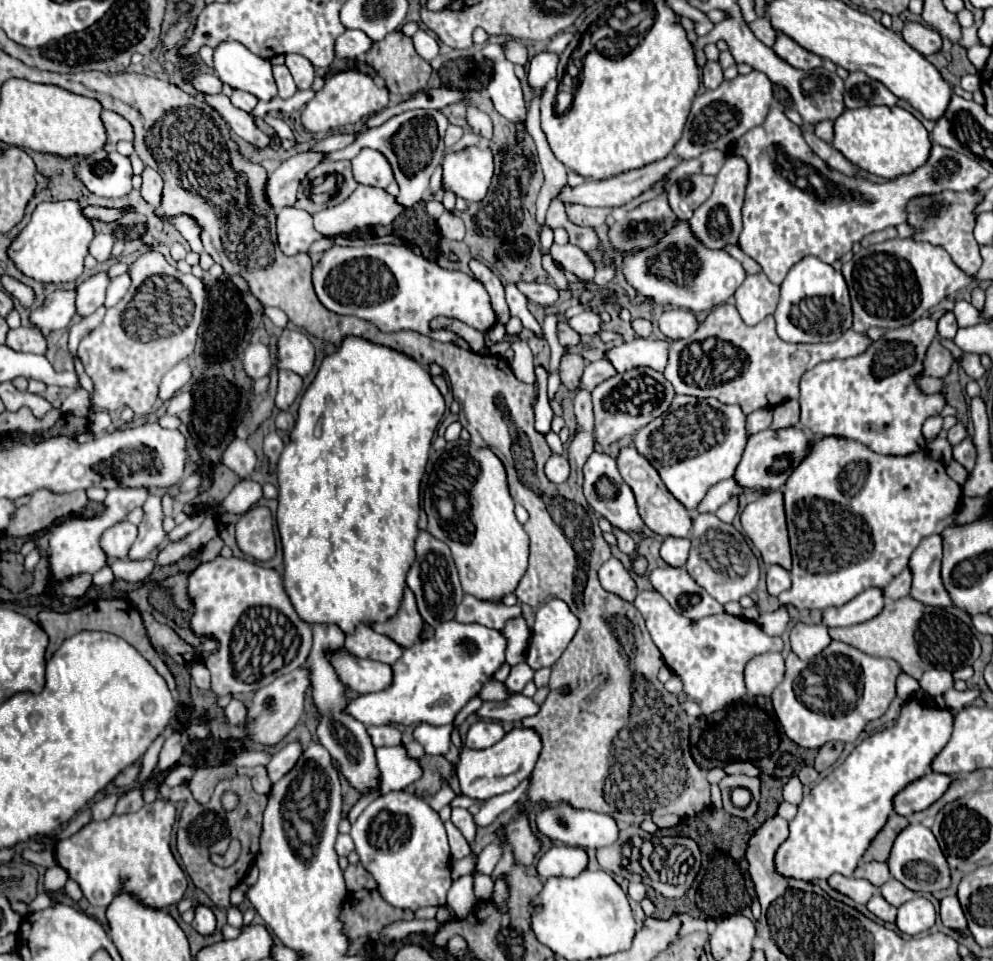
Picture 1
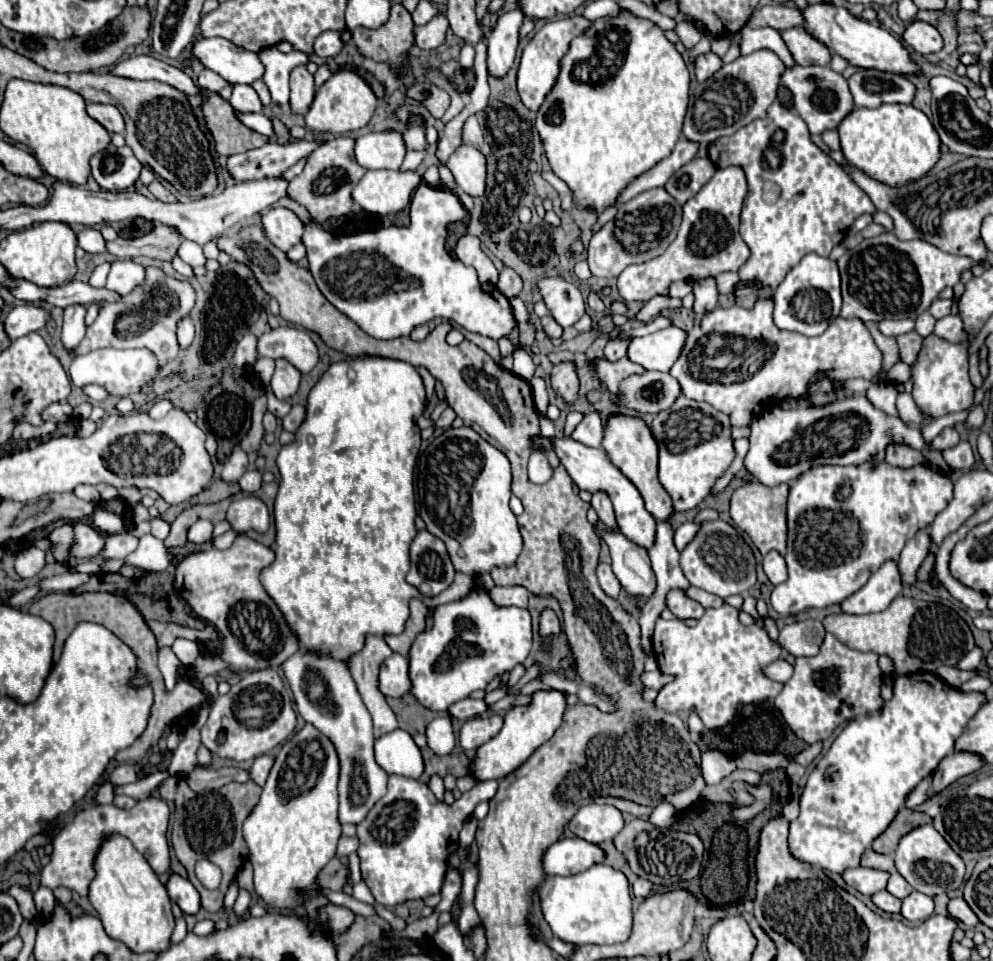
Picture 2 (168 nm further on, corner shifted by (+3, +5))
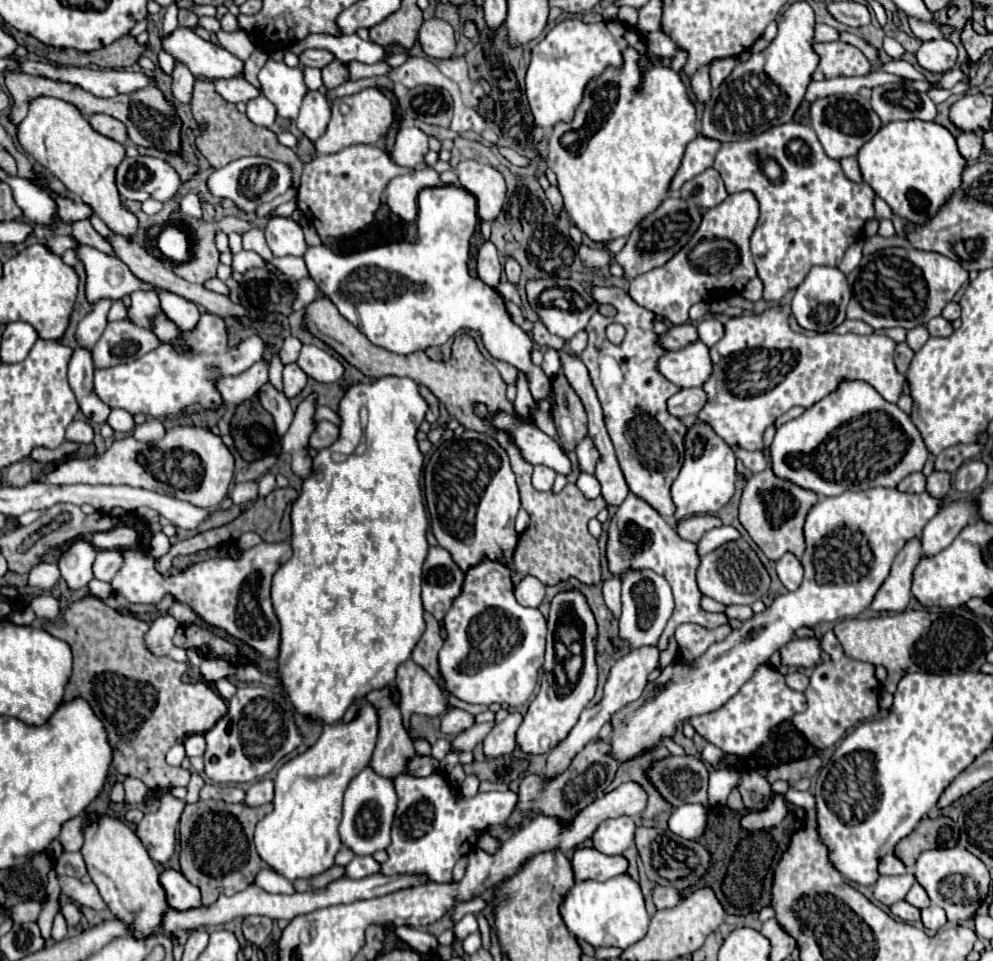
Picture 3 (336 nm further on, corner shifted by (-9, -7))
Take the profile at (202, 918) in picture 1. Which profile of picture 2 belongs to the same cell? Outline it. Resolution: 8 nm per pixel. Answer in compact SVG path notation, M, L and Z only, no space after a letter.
M172 873L168 877L166 891L170 901L174 901L186 915L196 915L200 911L200 893L186 877Z

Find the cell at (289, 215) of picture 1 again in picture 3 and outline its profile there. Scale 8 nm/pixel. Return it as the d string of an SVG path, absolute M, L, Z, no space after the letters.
M280 217L280 219L272 219L266 229L264 229L268 247L272 249L274 257L286 257L286 255L304 255L308 245L304 241L304 233L302 227L288 219L288 217Z

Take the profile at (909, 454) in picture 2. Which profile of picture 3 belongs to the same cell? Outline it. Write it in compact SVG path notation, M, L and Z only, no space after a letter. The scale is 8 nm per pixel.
M920 471L912 473L900 481L898 489L906 491L906 493L924 493L926 491L926 475Z

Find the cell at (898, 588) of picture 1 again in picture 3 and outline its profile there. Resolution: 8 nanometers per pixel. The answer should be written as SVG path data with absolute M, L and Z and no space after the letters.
M974 499L950 501L944 509L924 527L920 537L924 557L934 557L942 549L946 549L956 535L966 527L970 519L976 517L976 503Z

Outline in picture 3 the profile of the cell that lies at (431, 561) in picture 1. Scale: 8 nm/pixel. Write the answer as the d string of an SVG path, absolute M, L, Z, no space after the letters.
M430 547L422 577L424 609L430 611L438 621L442 621L454 599L460 595L462 585L464 573L454 563L452 555L442 547Z

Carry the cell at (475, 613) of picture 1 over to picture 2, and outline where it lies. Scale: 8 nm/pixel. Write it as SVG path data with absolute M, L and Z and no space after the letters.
M508 585L508 587L492 587L490 597L498 605L516 605L516 607L526 607L528 605L528 589L522 585Z

